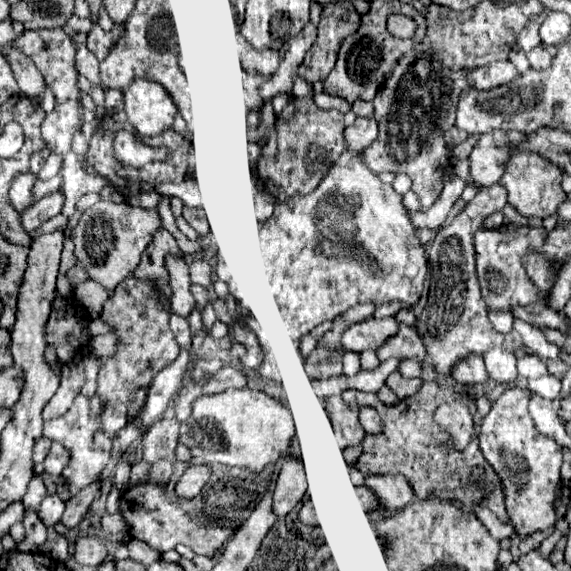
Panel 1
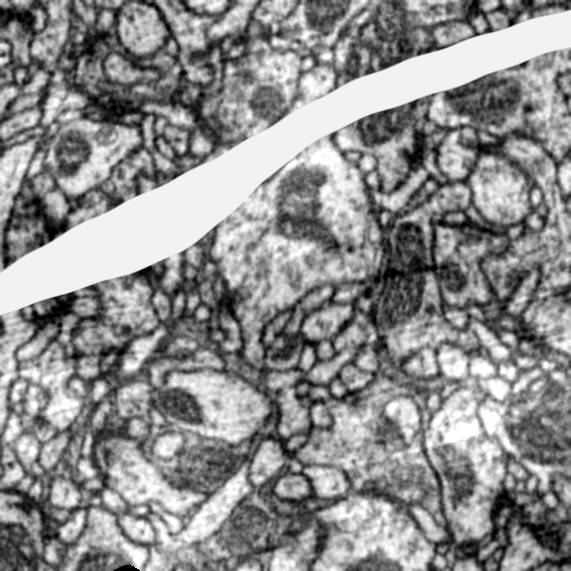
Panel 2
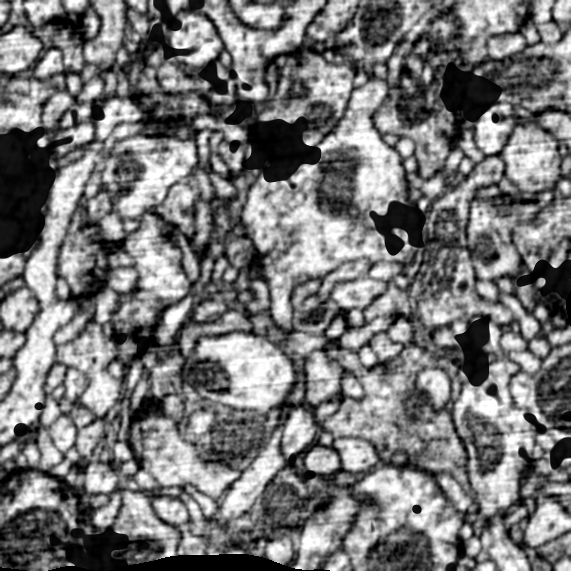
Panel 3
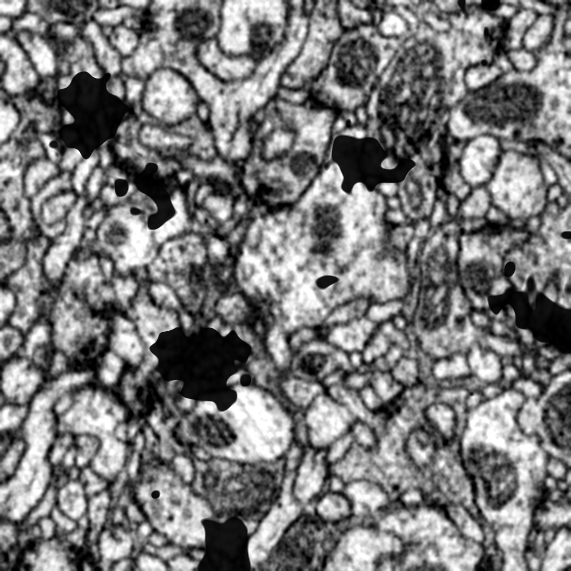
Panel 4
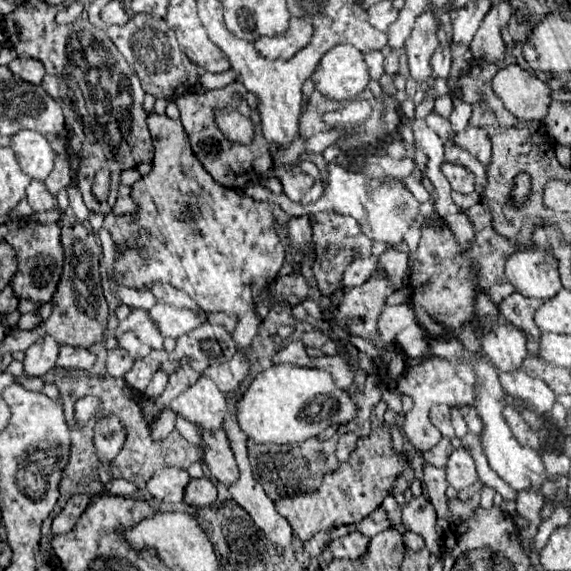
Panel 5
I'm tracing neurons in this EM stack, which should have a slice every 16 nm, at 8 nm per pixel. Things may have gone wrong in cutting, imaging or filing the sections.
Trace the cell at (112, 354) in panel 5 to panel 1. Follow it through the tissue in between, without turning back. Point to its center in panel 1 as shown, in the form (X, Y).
(409, 369)

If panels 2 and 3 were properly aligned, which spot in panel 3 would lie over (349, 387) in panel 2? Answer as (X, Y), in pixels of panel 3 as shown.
(379, 357)

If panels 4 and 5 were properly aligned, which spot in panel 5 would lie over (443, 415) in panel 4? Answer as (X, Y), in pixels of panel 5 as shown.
(84, 406)

